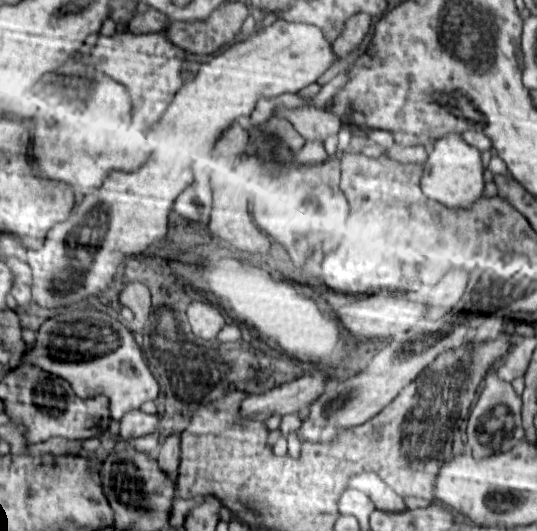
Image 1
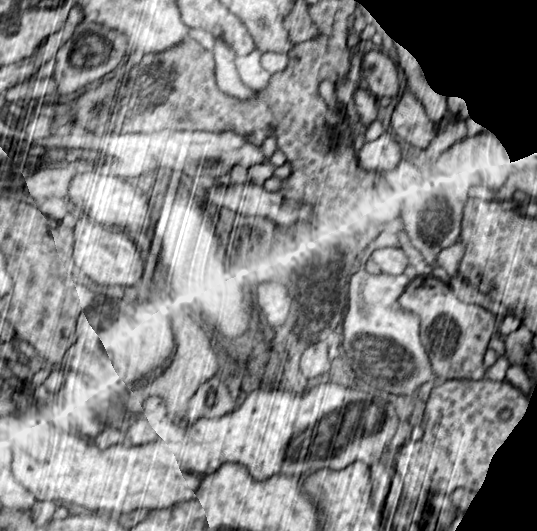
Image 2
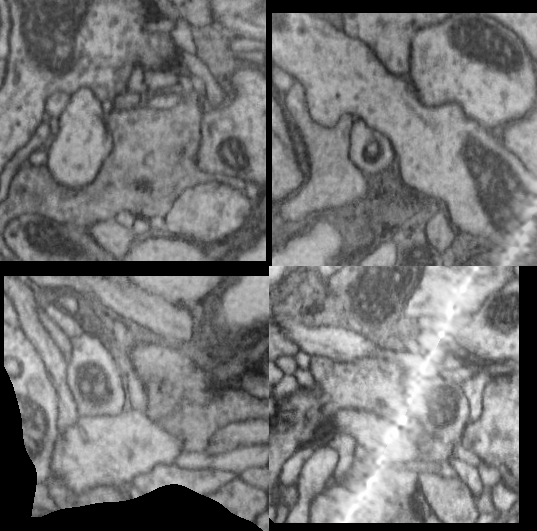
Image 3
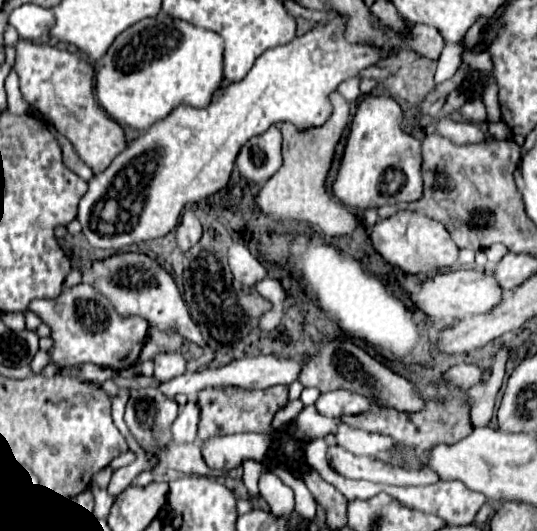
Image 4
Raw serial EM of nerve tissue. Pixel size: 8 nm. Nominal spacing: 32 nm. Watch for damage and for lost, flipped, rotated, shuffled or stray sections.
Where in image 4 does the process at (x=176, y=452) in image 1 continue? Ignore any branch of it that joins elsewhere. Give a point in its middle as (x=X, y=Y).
(x=185, y=429)

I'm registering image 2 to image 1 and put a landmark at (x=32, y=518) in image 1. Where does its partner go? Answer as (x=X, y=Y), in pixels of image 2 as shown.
(x=531, y=249)

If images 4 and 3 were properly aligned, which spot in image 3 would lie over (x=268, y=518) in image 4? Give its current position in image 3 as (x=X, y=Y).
(x=327, y=491)

